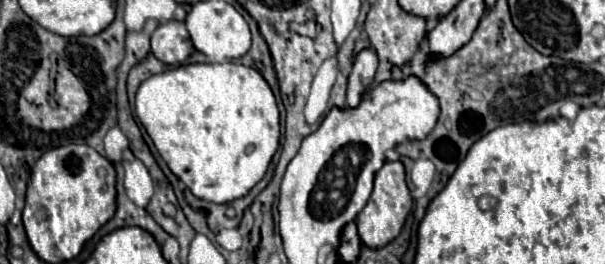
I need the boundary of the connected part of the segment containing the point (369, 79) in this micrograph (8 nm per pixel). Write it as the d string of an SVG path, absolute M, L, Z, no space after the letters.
M363 49L357 53L353 71L349 75L347 85L347 107L357 107L363 99L363 93L373 87L375 83L375 71L377 71L377 55L373 49Z

